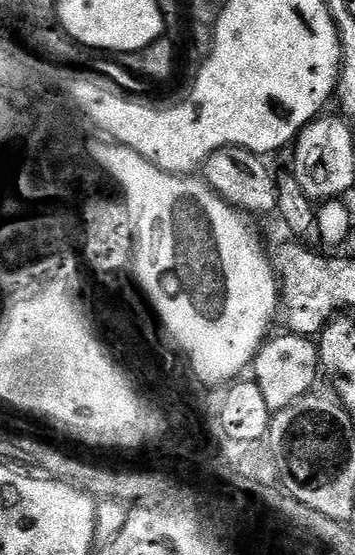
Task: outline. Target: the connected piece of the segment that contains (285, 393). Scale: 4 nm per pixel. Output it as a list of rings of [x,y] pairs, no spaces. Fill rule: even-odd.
[[[282,332],[282,337],[270,336],[260,351],[253,356],[251,366],[252,380],[256,381],[259,391],[263,391],[263,399],[272,413],[283,411],[283,407],[291,407],[295,399],[306,397],[314,392],[317,373],[322,368],[318,353],[318,342],[300,333]]]

